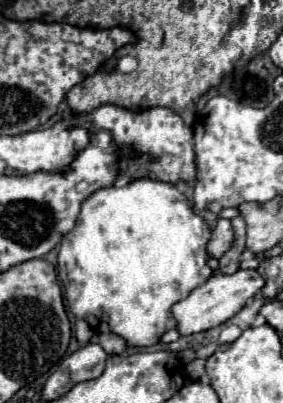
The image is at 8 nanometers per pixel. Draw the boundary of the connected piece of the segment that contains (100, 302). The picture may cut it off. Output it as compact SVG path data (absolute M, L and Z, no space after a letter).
M135 179L133 183L129 183L125 187L99 189L81 203L81 211L79 211L75 227L61 241L59 259L57 259L57 275L59 275L59 279L65 287L65 299L69 303L69 309L73 307L73 315L77 319L85 319L91 325L93 331L99 331L99 333L107 331L107 333L115 333L115 335L123 337L127 347L151 347L151 345L161 341L165 331L177 327L177 321L171 313L171 307L177 301L183 301L195 287L199 287L201 283L205 283L213 275L211 267L207 265L207 261L209 261L209 253L207 253L209 241L211 241L211 225L207 223L207 219L199 217L193 211L185 193L181 193L173 183L165 183L165 181L159 181L159 179Z

